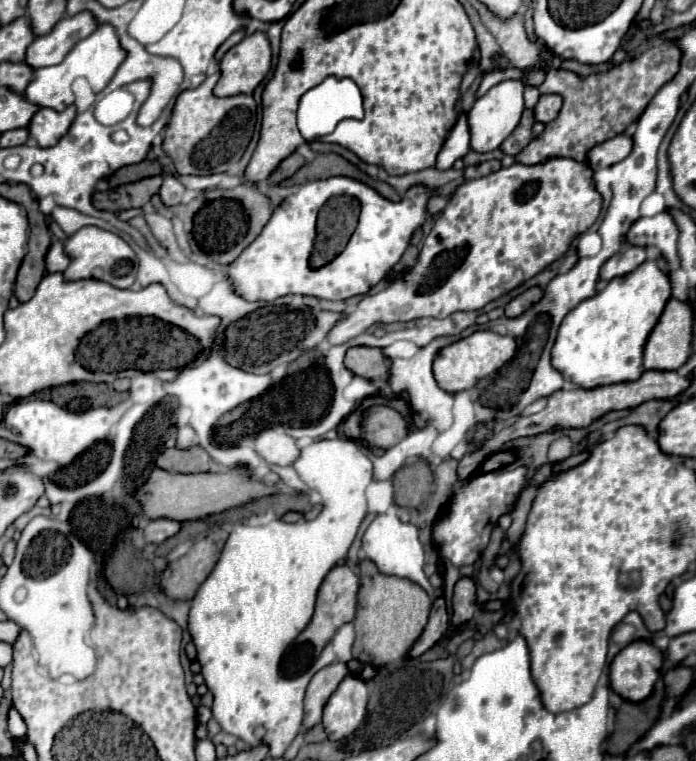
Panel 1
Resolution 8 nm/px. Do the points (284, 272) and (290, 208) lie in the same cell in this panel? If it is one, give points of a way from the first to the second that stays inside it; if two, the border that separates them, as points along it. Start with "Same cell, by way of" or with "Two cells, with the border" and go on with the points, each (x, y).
Same cell, by way of (294, 224)

